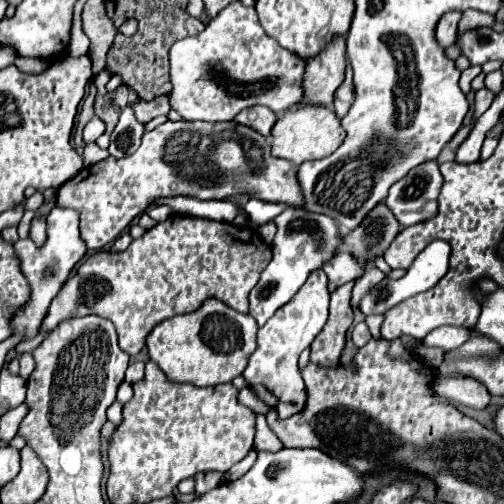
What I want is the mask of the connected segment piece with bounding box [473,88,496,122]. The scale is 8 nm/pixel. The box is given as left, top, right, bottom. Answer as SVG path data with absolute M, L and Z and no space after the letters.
M486 88L476 92L473 122L476 122L478 117L480 117L480 115L482 115L490 107L495 96L496 94Z

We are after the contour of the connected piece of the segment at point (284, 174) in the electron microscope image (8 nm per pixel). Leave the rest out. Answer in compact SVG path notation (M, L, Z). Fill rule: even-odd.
M166 121L154 131L144 133L142 145L134 155L124 159L108 157L88 169L84 167L74 179L60 187L56 205L78 211L82 239L88 243L88 251L98 251L112 243L156 197L192 195L198 199L228 199L236 193L248 193L264 201L302 205L296 165L270 155L268 139L258 131L252 131L252 127L234 121ZM204 163L210 167L210 185L206 179L208 167ZM182 173L206 183L198 185Z

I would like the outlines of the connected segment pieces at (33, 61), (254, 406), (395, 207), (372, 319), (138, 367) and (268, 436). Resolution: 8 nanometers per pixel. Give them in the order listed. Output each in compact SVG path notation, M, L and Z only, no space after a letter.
M18 56L14 64L20 71L28 74L41 73L49 67L49 63L44 63L40 59Z
M244 387L244 389L240 389L240 393L238 393L238 399L240 399L240 403L242 405L246 405L246 407L250 407L254 413L266 413L268 411L268 407L264 407L264 403L248 389L248 387Z
M424 161L420 167L408 171L404 179L392 185L386 197L386 205L392 209L402 227L410 227L436 215L436 199L440 189L442 173L438 161Z
M368 315L366 317L366 325L370 327L370 333L374 339L382 339L380 335L380 323L384 321L384 315Z
M136 361L136 363L132 363L130 367L128 367L128 371L126 371L126 381L132 385L132 383L136 383L136 379L140 379L144 375L144 363L142 361Z
M256 415L256 437L254 437L254 449L256 451L280 451L282 443L272 433L272 429L266 423L264 415Z

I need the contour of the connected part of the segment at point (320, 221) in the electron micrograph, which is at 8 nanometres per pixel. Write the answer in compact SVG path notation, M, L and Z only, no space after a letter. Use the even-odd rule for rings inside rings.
M286 209L280 213L274 223L278 225L278 233L272 241L272 261L262 271L260 281L250 291L250 315L256 319L258 325L264 325L278 307L288 303L300 285L304 285L310 271L322 267L322 263L336 251L338 247L338 227L332 219L320 213L308 213L304 209Z

